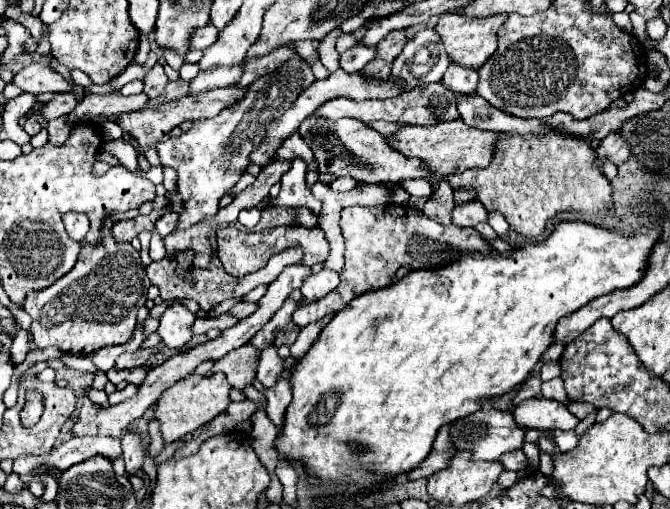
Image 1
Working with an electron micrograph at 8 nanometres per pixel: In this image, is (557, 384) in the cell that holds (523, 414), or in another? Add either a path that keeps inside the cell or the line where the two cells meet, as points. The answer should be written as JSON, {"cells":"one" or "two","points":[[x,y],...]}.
{"cells":"two","points":[[544,398],[561,401],[562,403],[564,403],[564,405],[567,406]]}

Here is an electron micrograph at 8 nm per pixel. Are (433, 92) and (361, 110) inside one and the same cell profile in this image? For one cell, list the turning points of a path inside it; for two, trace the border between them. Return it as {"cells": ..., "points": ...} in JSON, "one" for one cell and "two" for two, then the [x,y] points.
{"cells":"one","points":[[399,108],[384,114]]}

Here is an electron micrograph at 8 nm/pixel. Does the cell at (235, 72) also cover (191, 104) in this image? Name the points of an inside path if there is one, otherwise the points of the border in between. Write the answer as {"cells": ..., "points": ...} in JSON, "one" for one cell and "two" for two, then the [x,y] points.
{"cells":"two","points":[[187,94],[197,95],[205,93],[206,91],[213,91],[216,89],[237,86]]}

